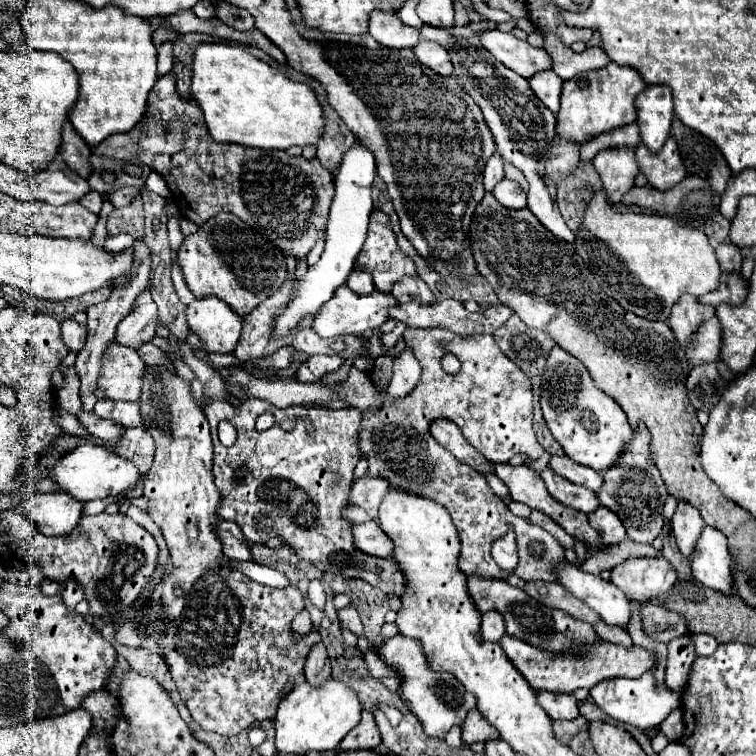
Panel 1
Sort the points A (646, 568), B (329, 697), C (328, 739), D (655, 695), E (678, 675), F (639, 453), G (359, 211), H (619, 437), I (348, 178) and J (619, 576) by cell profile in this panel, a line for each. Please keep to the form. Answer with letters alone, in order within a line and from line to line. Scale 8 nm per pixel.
A J
B C
D
E
F
G I
H

